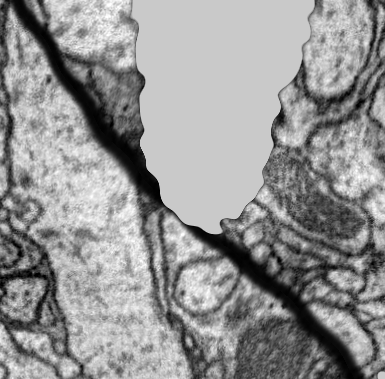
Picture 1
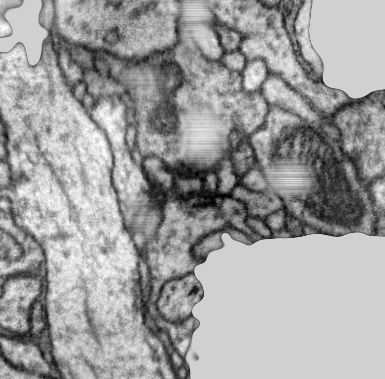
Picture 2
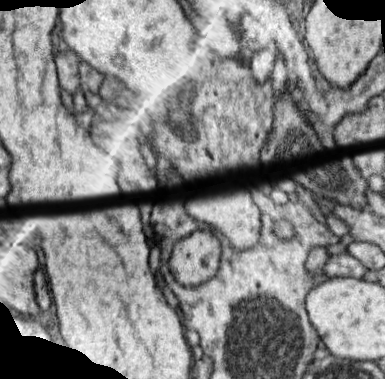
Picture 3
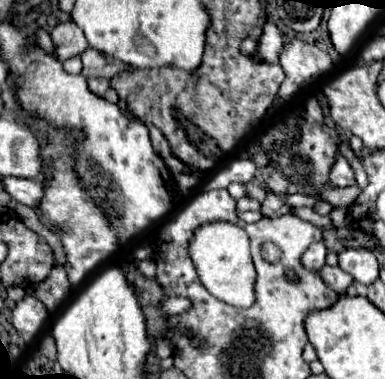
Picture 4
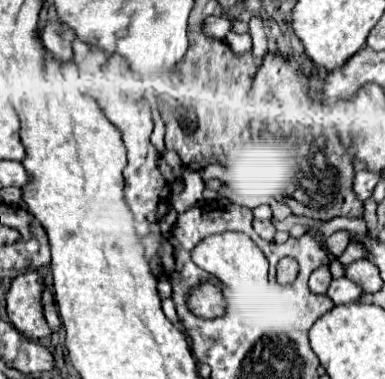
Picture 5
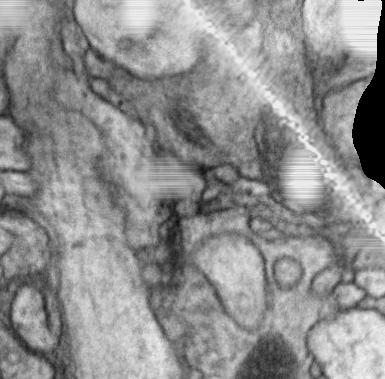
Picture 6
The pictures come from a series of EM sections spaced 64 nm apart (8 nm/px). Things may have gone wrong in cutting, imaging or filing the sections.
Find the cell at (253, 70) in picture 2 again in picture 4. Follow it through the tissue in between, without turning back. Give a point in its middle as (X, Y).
(268, 49)

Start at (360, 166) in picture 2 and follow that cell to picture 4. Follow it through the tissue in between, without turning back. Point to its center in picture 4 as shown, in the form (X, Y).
(357, 109)

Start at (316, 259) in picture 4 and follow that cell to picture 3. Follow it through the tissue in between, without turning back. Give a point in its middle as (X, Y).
(315, 266)

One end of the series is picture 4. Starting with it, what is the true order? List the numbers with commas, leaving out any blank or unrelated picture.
4, 6, 5, 3, 2, 1

